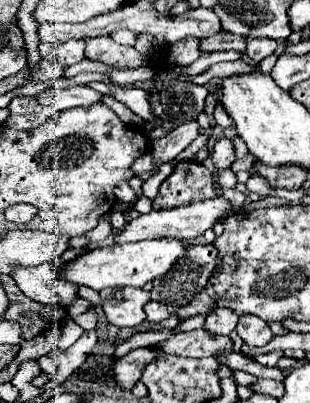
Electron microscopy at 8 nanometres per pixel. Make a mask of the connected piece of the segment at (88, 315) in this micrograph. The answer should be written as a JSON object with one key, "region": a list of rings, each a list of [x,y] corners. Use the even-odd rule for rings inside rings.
{"region":[[[92,305],[86,313],[82,313],[80,317],[76,317],[74,321],[76,321],[84,331],[90,331],[90,329],[96,327],[96,317],[98,317],[98,315],[96,315],[96,307]]]}

